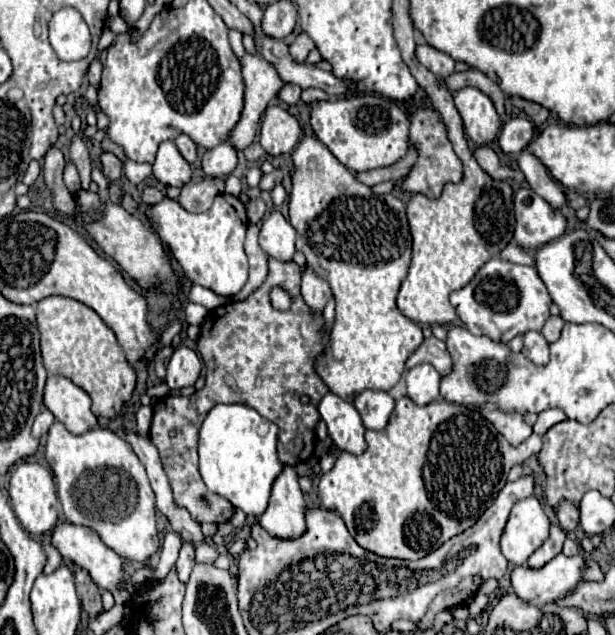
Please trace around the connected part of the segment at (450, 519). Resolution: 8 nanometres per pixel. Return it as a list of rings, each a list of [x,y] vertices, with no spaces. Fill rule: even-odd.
[[[408,396],[396,400],[390,424],[384,430],[366,430],[366,442],[368,448],[360,458],[342,458],[340,454],[334,466],[320,476],[318,496],[322,508],[342,516],[348,532],[364,550],[382,558],[400,560],[420,560],[446,540],[468,530],[494,502],[506,484],[510,468],[522,464],[542,448],[542,438],[538,434],[532,434],[518,448],[510,446],[486,418],[462,404],[438,400],[418,406]]]

